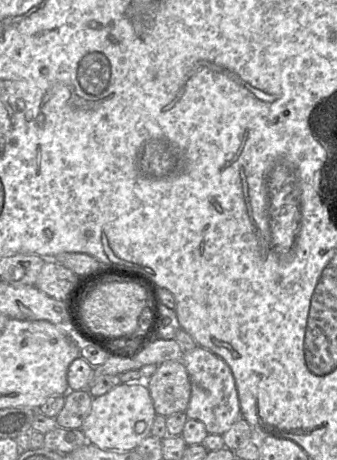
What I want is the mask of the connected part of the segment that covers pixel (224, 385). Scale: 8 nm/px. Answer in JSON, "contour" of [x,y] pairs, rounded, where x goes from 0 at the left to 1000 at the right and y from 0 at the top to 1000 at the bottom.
{"contour":[[[591,752],[546,765],[537,785],[558,809],[567,835],[552,904],[558,911],[599,917],[617,943],[659,948],[715,907],[706,850],[682,798],[653,776]]]}

